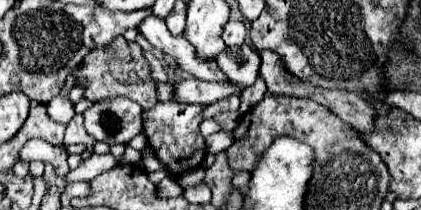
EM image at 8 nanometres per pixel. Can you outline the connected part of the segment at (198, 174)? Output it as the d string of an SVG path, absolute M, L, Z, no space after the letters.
M194 169L190 173L184 173L178 179L178 183L180 183L180 187L192 187L192 185L198 185L202 179L204 179L204 169Z

